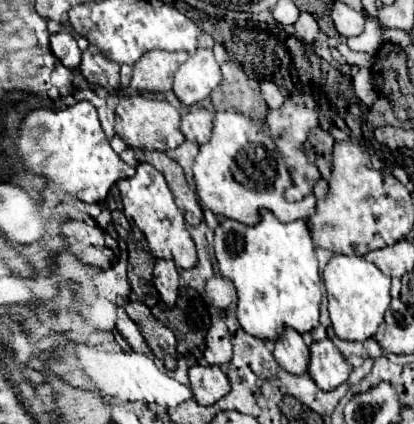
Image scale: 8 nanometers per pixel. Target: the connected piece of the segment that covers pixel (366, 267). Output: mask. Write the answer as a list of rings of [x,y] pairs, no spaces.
[[[336,254],[322,272],[324,294],[322,301],[328,298],[328,312],[334,326],[334,332],[340,340],[368,340],[376,334],[380,322],[384,320],[384,312],[390,306],[390,278],[382,274],[372,262],[364,260],[362,256],[344,256]]]

